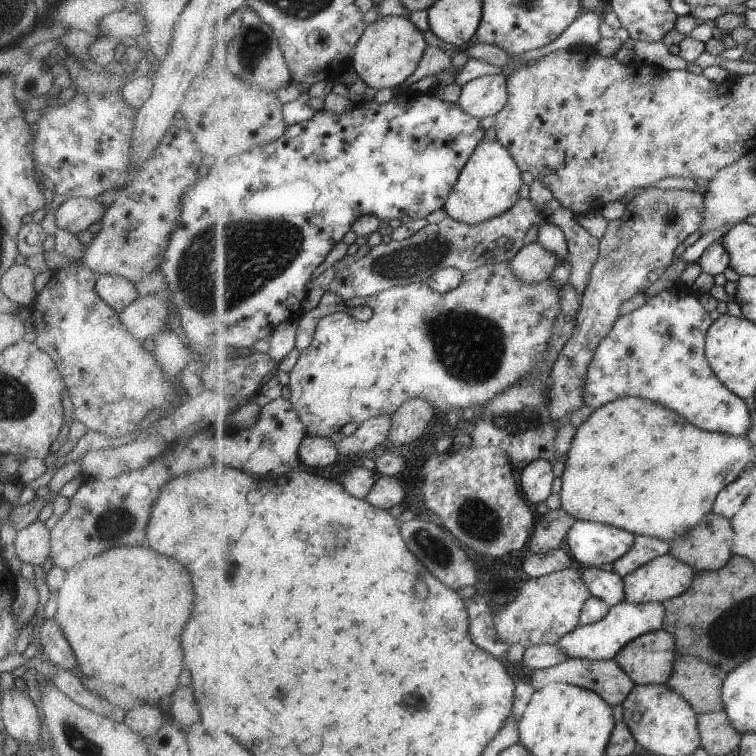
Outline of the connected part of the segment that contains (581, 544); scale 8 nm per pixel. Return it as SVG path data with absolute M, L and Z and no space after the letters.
M578 521L569 532L567 547L583 568L615 563L636 544L637 534L598 521Z

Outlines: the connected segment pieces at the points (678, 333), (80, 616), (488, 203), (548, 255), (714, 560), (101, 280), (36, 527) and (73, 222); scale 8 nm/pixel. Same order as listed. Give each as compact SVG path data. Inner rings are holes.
M679 284L647 300L638 310L621 316L612 332L601 342L587 376L585 406L598 410L619 398L640 396L670 406L706 430L747 437L754 426L752 409L743 396L722 382L708 358L707 337L715 322L712 322L706 306L702 306L700 294L686 284Z
M121 546L87 558L65 573L64 582L57 590L53 618L74 651L79 673L123 686L144 703L158 705L163 696L174 694L180 686L178 676L184 656L180 636L194 606L194 588L188 570L174 558L156 554L150 548Z
M486 138L476 149L471 161L460 175L445 210L456 220L471 225L482 224L507 213L513 206L516 206L521 199L522 188L524 188L524 171L512 151L500 140L494 142Z
M538 240L537 243L526 245L511 263L517 275L533 285L551 280L561 258Z
M710 513L696 528L687 532L683 537L672 541L671 553L681 561L695 567L697 572L713 571L724 568L733 558L736 542L736 529L732 519L721 514Z
M100 275L95 282L95 291L118 312L122 312L139 296L135 282L116 275Z
M36 520L17 531L15 538L16 555L22 562L43 566L51 553L51 531L45 521Z
M91 198L68 199L55 212L57 227L76 235L100 221L107 208Z

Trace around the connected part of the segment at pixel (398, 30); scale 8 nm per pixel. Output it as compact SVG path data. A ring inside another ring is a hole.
M409 13L380 17L380 20L369 25L360 39L353 65L369 86L377 91L382 88L396 88L419 69L428 48L424 33Z

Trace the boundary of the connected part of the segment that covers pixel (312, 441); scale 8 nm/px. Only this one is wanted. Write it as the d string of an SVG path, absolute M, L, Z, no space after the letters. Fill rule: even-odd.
M308 435L303 442L301 459L303 465L310 468L326 468L339 460L339 448L330 437Z

